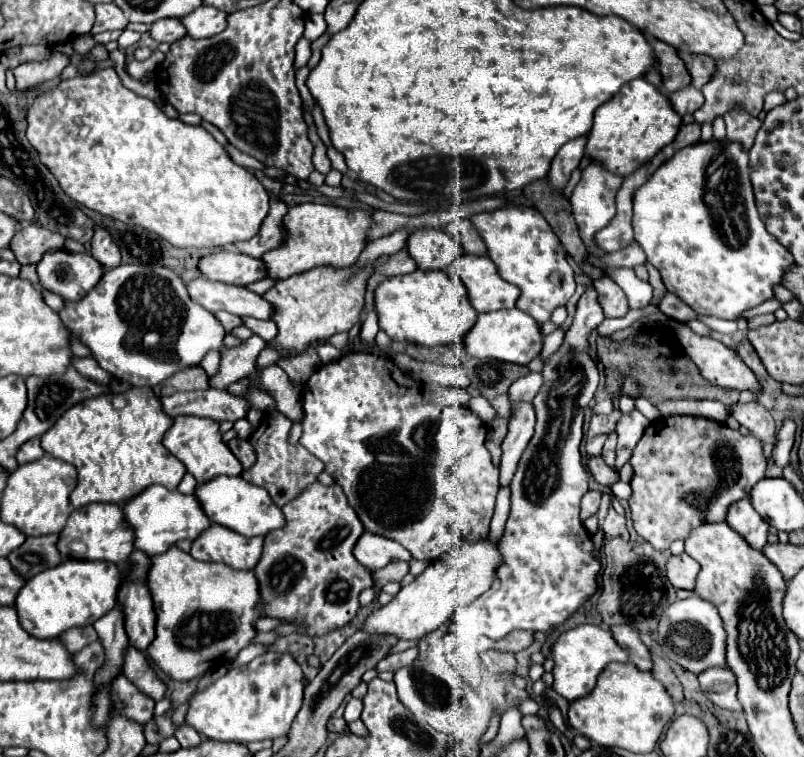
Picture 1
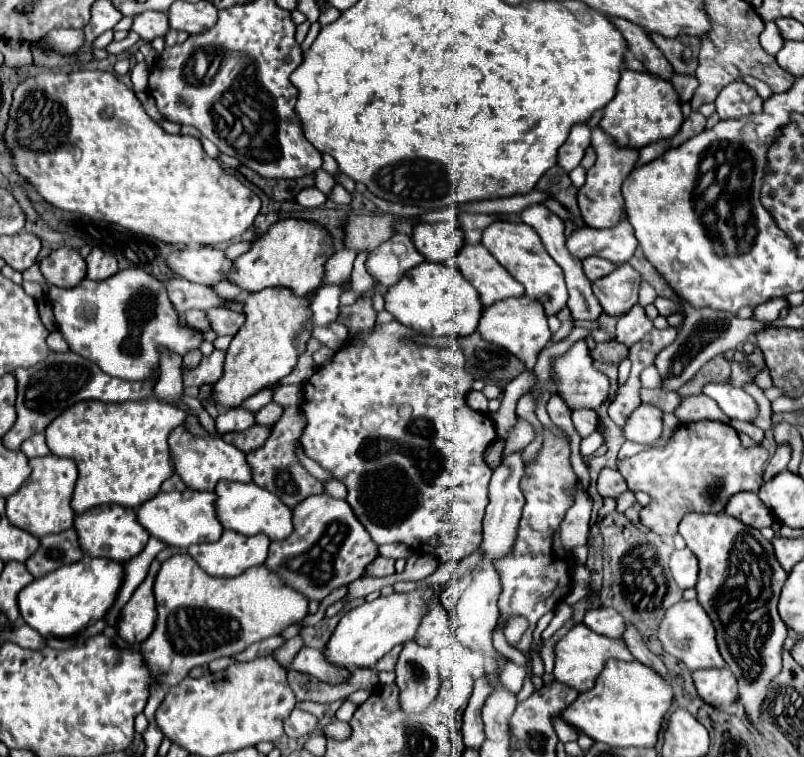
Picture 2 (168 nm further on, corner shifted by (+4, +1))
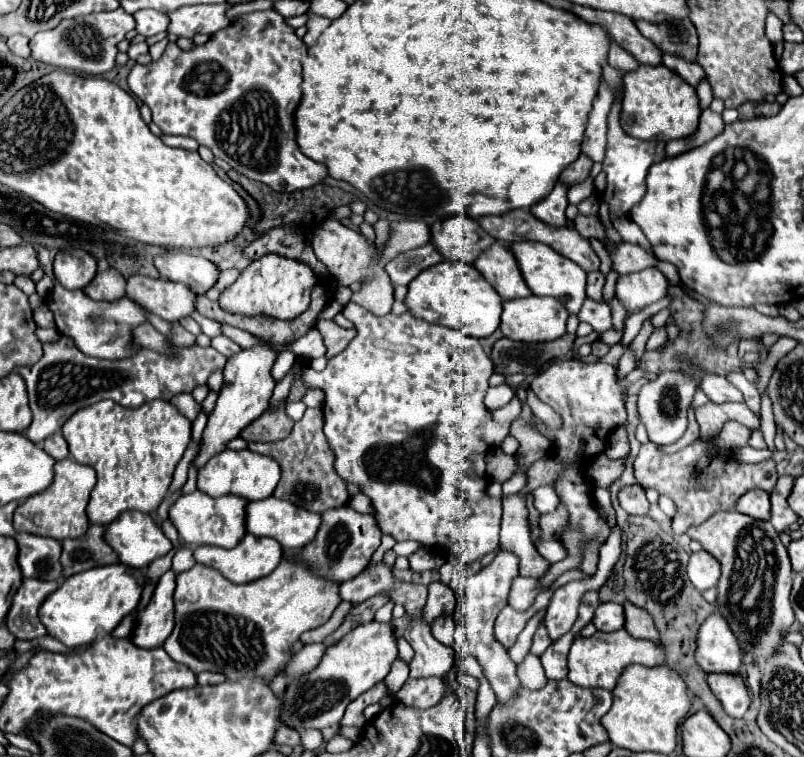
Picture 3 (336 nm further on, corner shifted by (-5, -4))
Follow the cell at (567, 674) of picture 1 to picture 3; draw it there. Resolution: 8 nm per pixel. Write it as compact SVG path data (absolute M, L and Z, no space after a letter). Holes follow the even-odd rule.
M625 628L617 632L595 632L589 638L575 638L569 650L569 680L577 686L585 688L605 688L613 690L617 678L625 670L625 666L643 664L643 666L659 666L665 664L665 646L661 642L639 640L629 636Z

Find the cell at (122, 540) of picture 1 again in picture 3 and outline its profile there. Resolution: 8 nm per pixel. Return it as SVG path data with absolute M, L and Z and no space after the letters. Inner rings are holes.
M125 512L119 520L107 526L107 542L127 566L145 568L155 558L173 550L173 542L153 522L149 514Z

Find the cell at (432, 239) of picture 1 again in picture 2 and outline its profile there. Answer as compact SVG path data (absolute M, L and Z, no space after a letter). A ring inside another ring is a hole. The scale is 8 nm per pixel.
M456 221L420 223L412 231L412 243L416 243L416 251L420 251L426 261L434 263L450 261L460 251L462 241L464 237Z

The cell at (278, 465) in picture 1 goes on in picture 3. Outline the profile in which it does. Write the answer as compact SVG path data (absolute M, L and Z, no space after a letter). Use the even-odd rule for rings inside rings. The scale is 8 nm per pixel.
M307 408L305 416L295 422L291 434L285 440L277 442L253 442L249 444L251 452L259 452L265 456L275 458L281 464L281 480L273 492L275 498L287 500L291 504L297 504L305 510L313 512L327 512L331 508L343 506L349 500L347 482L337 476L333 468L333 450L329 448L329 442L323 434L323 412L321 408Z

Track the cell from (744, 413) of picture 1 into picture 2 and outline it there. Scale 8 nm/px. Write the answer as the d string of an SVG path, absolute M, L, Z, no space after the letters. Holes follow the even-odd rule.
M708 383L702 393L712 397L730 419L752 423L758 415L756 401L744 389L738 389L730 383Z

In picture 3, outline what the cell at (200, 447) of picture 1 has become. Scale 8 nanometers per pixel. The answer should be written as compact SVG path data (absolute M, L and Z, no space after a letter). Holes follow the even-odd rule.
M223 450L199 470L197 488L209 496L237 494L247 500L263 500L273 494L279 478L281 478L281 466L271 456L261 456L249 450Z

